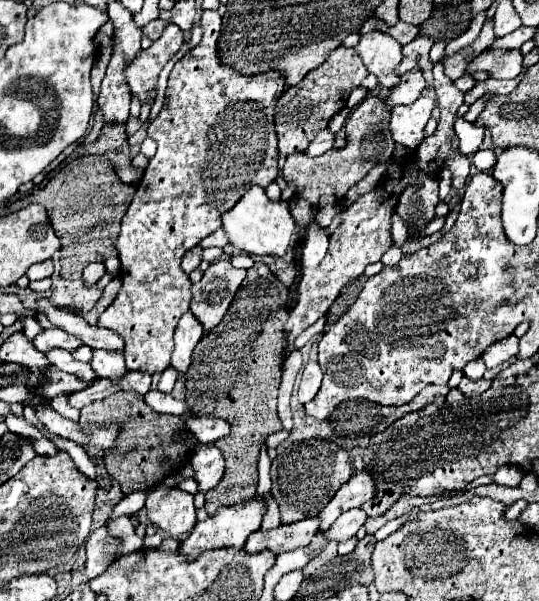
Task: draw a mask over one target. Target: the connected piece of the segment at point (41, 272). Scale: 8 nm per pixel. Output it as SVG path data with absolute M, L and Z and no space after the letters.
M46 259L46 261L36 263L34 267L30 267L26 275L30 277L30 281L34 281L34 279L46 279L46 277L50 277L52 271L54 271L54 265L52 265L50 259Z

